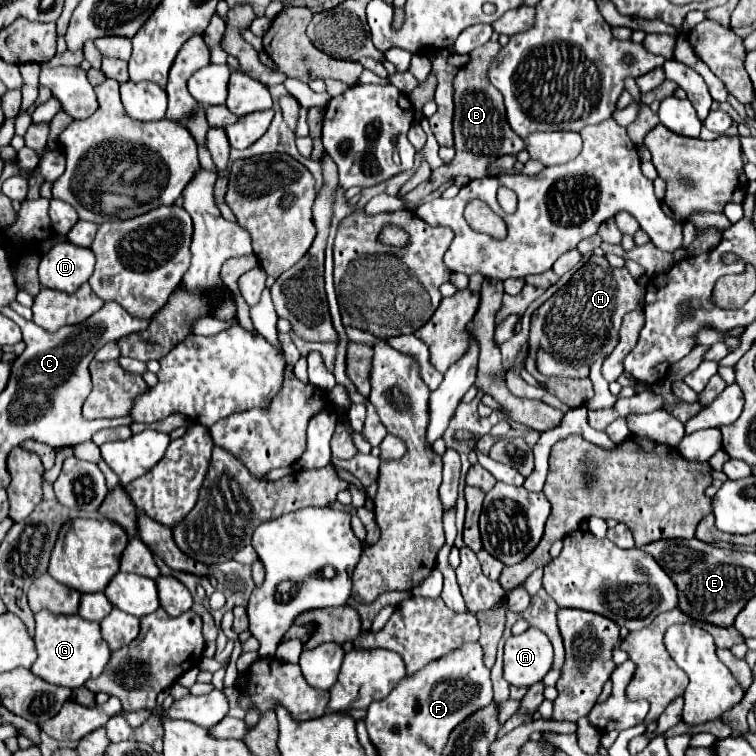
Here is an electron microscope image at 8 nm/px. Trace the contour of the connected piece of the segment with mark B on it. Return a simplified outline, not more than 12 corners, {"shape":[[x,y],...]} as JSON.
{"shape":[[486,42],[454,78],[454,148],[448,166],[404,202],[416,210],[452,176],[484,178],[488,164],[524,150],[488,72]]}

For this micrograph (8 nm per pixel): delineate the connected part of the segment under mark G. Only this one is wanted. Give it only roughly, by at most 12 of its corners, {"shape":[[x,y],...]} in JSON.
{"shape":[[36,614],[42,680],[80,688],[100,676],[110,648],[100,624]]}

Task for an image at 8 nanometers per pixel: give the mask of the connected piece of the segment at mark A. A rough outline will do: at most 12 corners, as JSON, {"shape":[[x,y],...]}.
{"shape":[[538,628],[510,636],[504,680],[532,686],[552,668]]}

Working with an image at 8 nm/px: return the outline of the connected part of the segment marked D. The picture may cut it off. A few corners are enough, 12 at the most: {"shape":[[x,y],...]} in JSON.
{"shape":[[58,242],[42,256],[44,288],[76,292],[94,270],[90,248]]}

